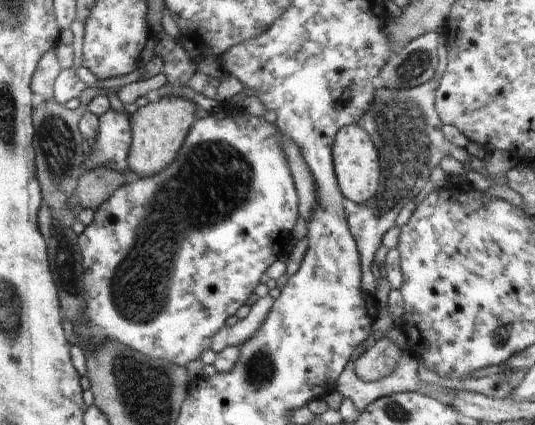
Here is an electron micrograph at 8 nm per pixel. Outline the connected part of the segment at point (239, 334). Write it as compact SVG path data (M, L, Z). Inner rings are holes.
M270 295L256 300L245 318L239 320L232 327L225 324L213 336L211 349L218 354L231 346L241 347L250 337L256 334L257 330L260 330L264 319L272 308L272 303L273 298Z

